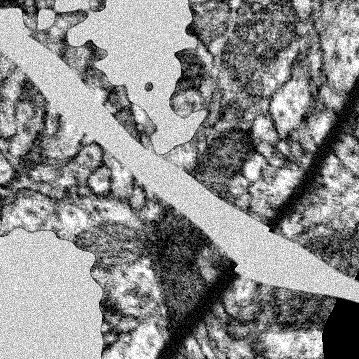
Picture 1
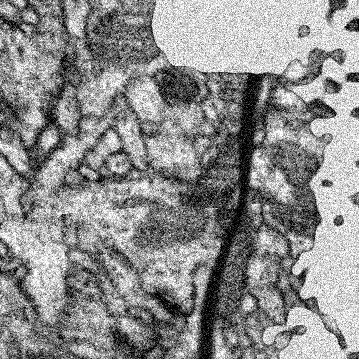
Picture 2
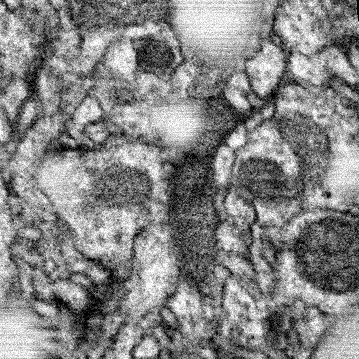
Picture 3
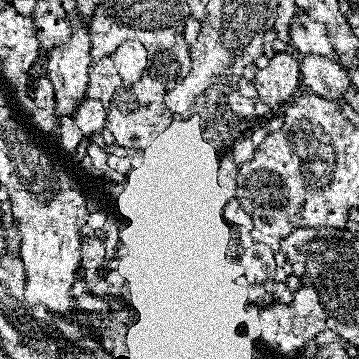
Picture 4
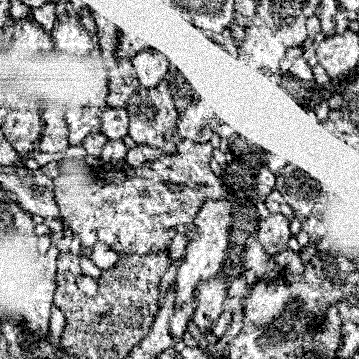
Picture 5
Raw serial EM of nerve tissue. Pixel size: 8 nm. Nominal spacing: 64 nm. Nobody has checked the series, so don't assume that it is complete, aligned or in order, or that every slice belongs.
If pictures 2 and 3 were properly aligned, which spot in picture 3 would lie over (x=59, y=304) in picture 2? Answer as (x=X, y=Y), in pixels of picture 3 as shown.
(x=4, y=273)

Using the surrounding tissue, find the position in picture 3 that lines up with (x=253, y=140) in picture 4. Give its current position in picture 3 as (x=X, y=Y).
(x=245, y=131)

